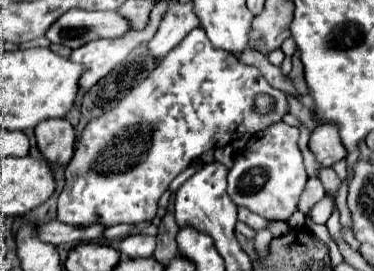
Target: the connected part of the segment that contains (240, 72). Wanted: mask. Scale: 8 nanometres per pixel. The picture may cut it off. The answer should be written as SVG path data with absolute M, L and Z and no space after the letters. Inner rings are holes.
M201 27L193 29L161 63L157 63L157 67L149 73L149 77L137 85L127 97L121 99L121 103L117 103L113 109L109 109L105 115L93 119L93 123L89 123L77 143L77 155L73 155L73 159L69 161L67 169L65 169L65 189L61 191L59 195L59 203L57 203L57 221L61 223L67 223L67 225L103 225L103 227L111 227L111 225L119 225L119 223L127 223L127 225L137 225L137 223L145 223L145 221L151 221L155 217L155 211L157 211L157 201L159 197L167 191L169 183L185 169L191 165L191 161L199 159L205 151L209 149L217 149L221 145L227 145L235 139L241 139L243 135L255 135L257 131L263 131L265 127L269 127L269 123L277 123L281 121L281 117L287 113L287 99L285 99L285 93L283 91L277 91L273 89L265 79L263 75L259 73L257 67L251 67L251 65L243 65L237 57L233 57L229 51L221 51L221 49L215 49L205 31ZM257 95L269 95L275 103L273 103L273 111L269 113L257 113L255 109L255 97Z

